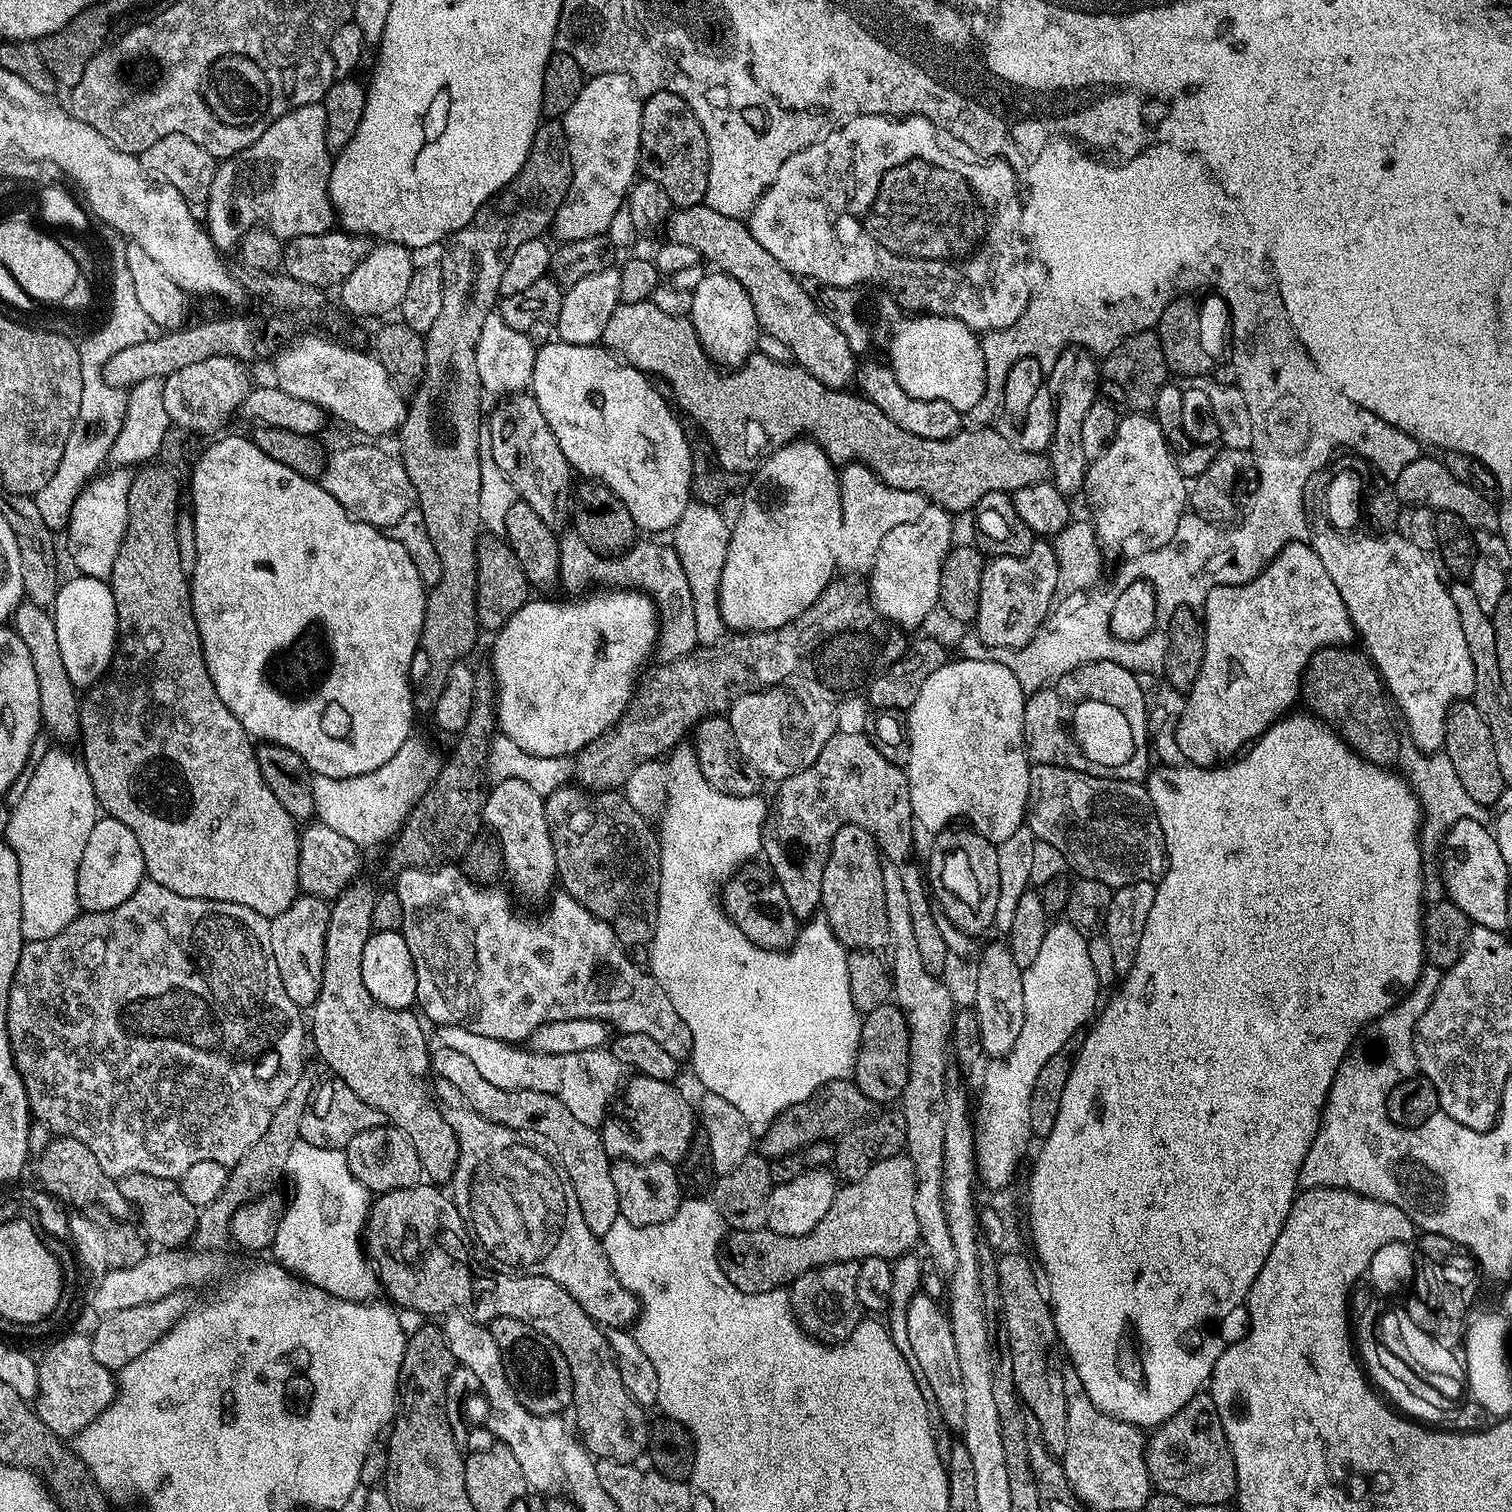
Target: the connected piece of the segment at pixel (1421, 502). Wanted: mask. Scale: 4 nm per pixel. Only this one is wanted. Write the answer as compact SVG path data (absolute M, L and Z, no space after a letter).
M1427 454L1421 455L1418 460L1404 467L1402 474L1394 478L1394 483L1401 505L1458 514L1458 518L1462 518L1462 522L1466 522L1466 526L1476 532L1500 531L1500 513L1497 505L1482 494L1478 494L1478 490L1466 486L1466 482L1458 482L1458 478L1454 478L1454 474L1450 474L1450 470L1444 465L1443 459L1431 460Z

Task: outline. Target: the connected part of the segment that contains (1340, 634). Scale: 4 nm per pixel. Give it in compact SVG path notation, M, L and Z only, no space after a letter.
M1301 542L1298 544L1286 545L1275 558L1263 565L1261 572L1264 572L1261 576L1253 575L1247 582L1223 582L1211 587L1202 605L1202 637L1204 640L1202 670L1186 693L1188 705L1181 710L1180 716L1178 715L1178 719L1176 720L1178 746L1183 759L1187 761L1189 765L1198 768L1215 768L1221 762L1231 761L1241 749L1259 740L1262 733L1266 731L1270 725L1275 724L1277 720L1281 719L1281 717L1291 709L1288 707L1290 707L1295 700L1297 703L1300 681L1303 677L1304 669L1308 667L1310 658L1318 649L1348 646L1357 639L1356 628L1352 625L1352 619L1346 610L1346 602L1342 602L1342 594L1338 594L1338 586L1334 586L1334 582L1330 582L1330 574L1326 574L1326 570L1322 566L1322 558L1318 558L1318 554L1313 550L1311 543Z

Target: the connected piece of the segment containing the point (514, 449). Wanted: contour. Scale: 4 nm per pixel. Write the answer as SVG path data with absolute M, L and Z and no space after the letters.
M513 394L501 399L500 404L492 412L492 421L486 424L486 440L494 454L494 462L498 462L498 470L506 474L506 478L514 486L517 497L525 500L532 509L554 530L560 530L563 524L569 523L574 503L574 470L569 466L566 454L558 446L558 438L550 430L546 418L542 418L542 410L538 410L538 402L531 394Z

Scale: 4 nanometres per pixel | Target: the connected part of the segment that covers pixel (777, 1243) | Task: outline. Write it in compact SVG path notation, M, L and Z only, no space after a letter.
M907 1154L886 1158L878 1162L878 1166L866 1170L862 1178L837 1187L830 1210L826 1210L822 1222L818 1222L810 1234L783 1236L769 1232L767 1227L749 1232L729 1231L720 1250L722 1270L738 1290L762 1294L791 1285L802 1274L827 1264L847 1260L859 1262L867 1256L895 1261L909 1255L912 1247L921 1243L918 1218L914 1215L915 1189L912 1159Z

